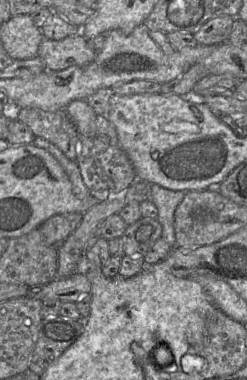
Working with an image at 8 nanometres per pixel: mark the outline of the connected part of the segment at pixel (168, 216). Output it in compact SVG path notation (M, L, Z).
M150 185L147 200L158 210L157 221L162 225L162 236L172 248L176 248L174 213L188 191L173 191L160 185Z

